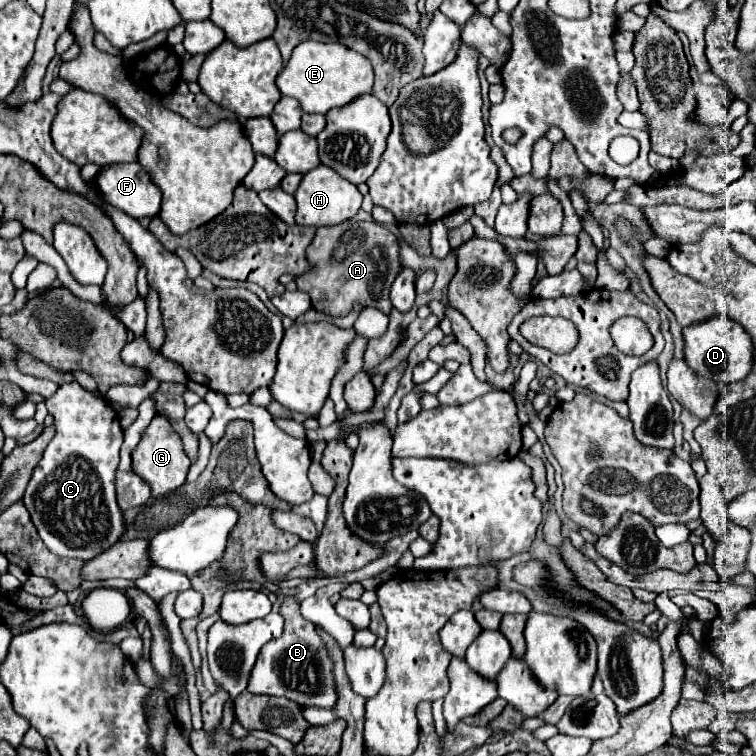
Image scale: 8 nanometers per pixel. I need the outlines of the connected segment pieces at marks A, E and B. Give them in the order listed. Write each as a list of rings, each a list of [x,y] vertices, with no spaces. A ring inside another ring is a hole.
[[[344,221],[334,227],[320,227],[316,229],[316,235],[306,251],[306,259],[310,263],[310,271],[296,277],[296,285],[300,291],[306,291],[312,301],[312,309],[326,313],[330,317],[344,317],[350,313],[352,303],[358,301],[364,307],[380,309],[382,313],[390,315],[392,303],[388,299],[388,291],[392,285],[392,279],[400,273],[400,259],[398,259],[398,239],[380,223],[370,221]]]
[[[302,41],[294,51],[290,61],[280,71],[276,85],[282,95],[300,101],[304,113],[326,113],[334,107],[344,107],[364,93],[372,93],[374,73],[372,65],[360,53],[348,51],[336,43],[316,43]]]
[[[288,599],[280,613],[286,617],[284,635],[280,639],[274,639],[266,643],[260,649],[260,655],[256,659],[256,665],[248,679],[248,691],[256,695],[278,695],[288,697],[302,707],[334,707],[336,703],[336,691],[332,683],[332,661],[328,659],[328,653],[324,651],[324,643],[320,635],[316,633],[316,627],[312,621],[304,619],[298,613],[298,603]]]

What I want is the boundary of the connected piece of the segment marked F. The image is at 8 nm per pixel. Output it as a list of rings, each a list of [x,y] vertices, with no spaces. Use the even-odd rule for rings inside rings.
[[[138,163],[102,167],[96,187],[108,203],[134,219],[154,217],[160,211],[162,193]]]

